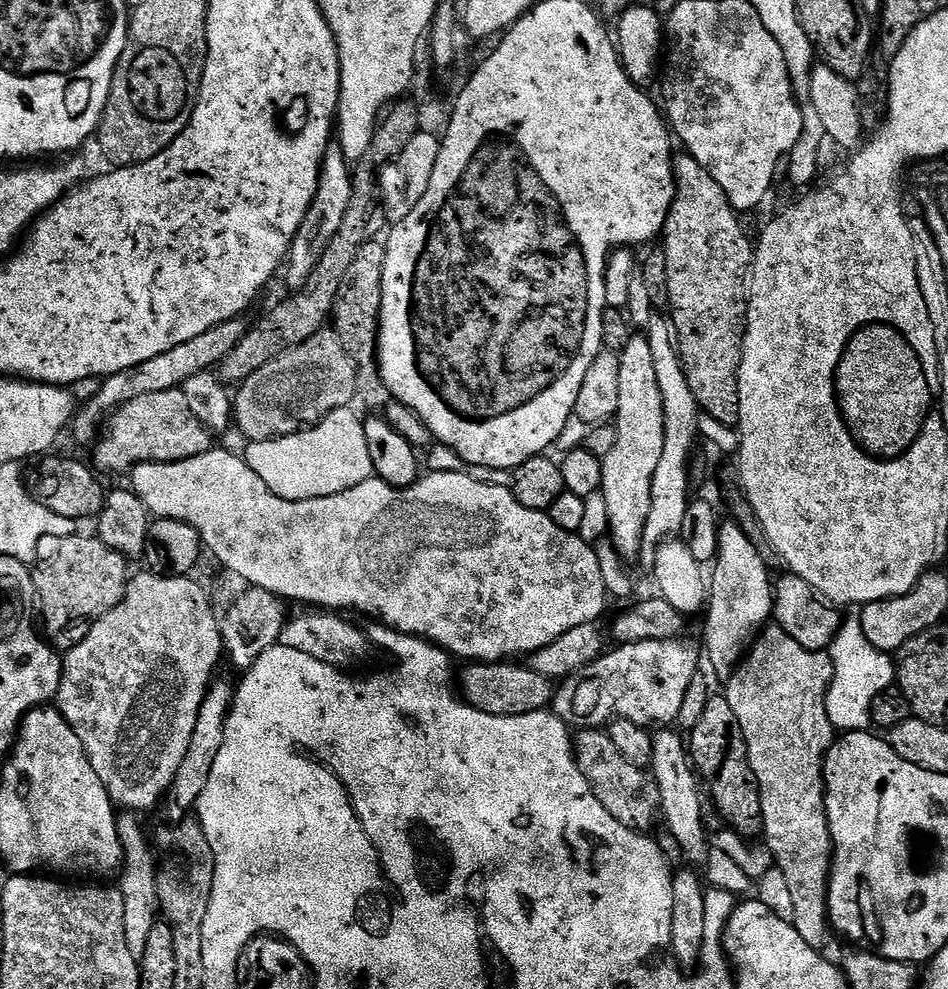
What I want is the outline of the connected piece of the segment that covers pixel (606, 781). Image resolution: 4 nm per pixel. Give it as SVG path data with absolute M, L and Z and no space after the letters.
M585 728L574 736L576 765L582 770L588 788L606 806L610 818L618 818L622 826L635 832L651 833L657 827L660 811L660 795L655 780L645 769L634 766L610 742L607 731L598 728Z

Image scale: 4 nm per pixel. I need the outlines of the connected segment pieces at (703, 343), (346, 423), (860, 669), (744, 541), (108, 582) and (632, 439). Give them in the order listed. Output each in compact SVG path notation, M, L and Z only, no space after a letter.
M687 154L677 155L672 162L672 173L676 179L676 193L664 223L662 247L666 254L667 277L669 279L668 308L670 313L672 312L670 323L674 329L674 339L680 353L680 365L684 367L684 373L690 386L690 394L694 394L696 405L700 408L701 413L710 418L715 418L717 422L722 422L722 426L736 428L740 423L740 391L738 390L740 359L744 353L744 330L748 327L748 304L744 301L744 272L748 272L748 244L744 244L744 236L740 236L740 228L736 228L738 223L736 209L726 198L722 186L718 186L718 182L714 182L714 178L710 178L710 170L706 170L706 166L702 166L702 162L698 162L694 157Z
M351 407L334 410L298 436L251 441L248 449L243 449L244 461L278 498L309 500L342 494L342 490L350 490L358 486L358 482L366 482L374 476L370 450L366 450L364 420L352 411Z
M848 615L843 617L838 634L832 643L830 655L834 666L834 678L828 691L827 710L833 729L840 734L845 732L867 732L873 727L871 704L874 702L874 698L883 692L889 691L896 684L895 659L887 651L881 650L879 652L872 645L872 640L868 637L867 630L860 625L859 618Z
M735 522L721 523L720 541L712 570L706 603L708 618L704 622L704 652L720 682L727 682L736 673L736 667L756 637L773 619L774 580L764 565L762 554L754 550L750 538L746 538Z
M95 535L47 536L38 542L30 571L42 613L42 628L53 648L67 650L78 646L90 634L90 626L122 602L130 579L128 567L127 556L110 550Z
M633 334L630 342L618 353L618 410L614 417L616 437L614 450L602 457L602 486L600 492L604 500L602 506L609 516L607 535L616 552L625 561L631 562L645 547L644 531L650 518L652 505L652 487L654 474L658 474L658 466L662 462L662 446L666 446L666 418L664 417L664 399L662 390L658 390L658 373L654 370L654 350L650 350L647 335Z

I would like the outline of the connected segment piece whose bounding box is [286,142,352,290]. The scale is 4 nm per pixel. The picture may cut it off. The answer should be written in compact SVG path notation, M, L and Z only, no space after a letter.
M332 142L324 154L320 177L317 180L317 190L310 202L310 210L306 210L306 218L302 218L302 226L288 250L286 272L288 268L289 289L300 288L308 281L310 274L318 266L326 246L330 246L334 234L338 234L338 230L342 226L342 218L346 218L346 210L350 206L351 197L350 162L345 159L340 143Z

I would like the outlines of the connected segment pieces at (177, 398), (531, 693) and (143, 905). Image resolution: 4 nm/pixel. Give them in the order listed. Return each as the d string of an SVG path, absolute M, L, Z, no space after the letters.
M178 388L162 390L158 394L142 394L142 398L126 402L107 417L102 435L91 449L91 463L101 473L128 474L139 464L169 464L206 454L213 451L212 440L213 433L202 421L194 418L194 410L190 410L184 391Z
M468 662L458 672L458 692L465 704L482 714L521 716L543 712L551 705L553 681L534 674L520 662Z
M124 810L116 817L116 829L118 830L118 842L122 844L124 866L118 873L118 887L122 894L123 925L126 929L126 946L130 954L134 954L137 962L146 954L146 945L150 930L158 922L160 903L158 902L158 860L154 853L150 836L144 833L140 825L141 817L131 810Z

